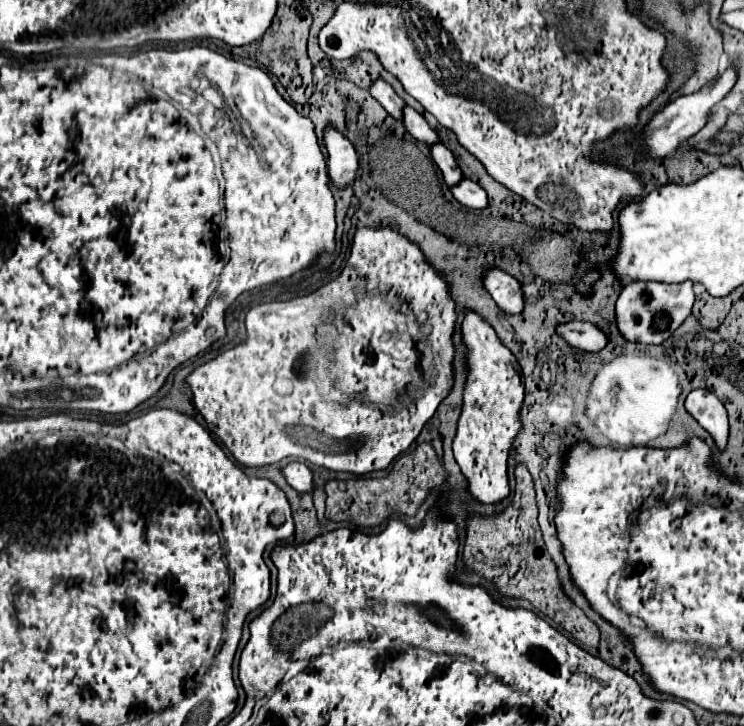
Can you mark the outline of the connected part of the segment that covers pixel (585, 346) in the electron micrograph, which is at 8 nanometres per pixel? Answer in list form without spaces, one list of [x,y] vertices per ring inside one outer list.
[[[572,321],[572,323],[560,325],[558,333],[572,347],[578,347],[582,351],[600,351],[608,343],[608,335],[600,327],[592,323],[584,323],[584,321]]]

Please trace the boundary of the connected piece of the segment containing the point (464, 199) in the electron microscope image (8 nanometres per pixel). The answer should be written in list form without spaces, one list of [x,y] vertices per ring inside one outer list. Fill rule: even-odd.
[[[462,179],[456,187],[450,187],[450,189],[452,189],[454,199],[464,207],[470,207],[470,209],[486,209],[488,207],[486,191],[470,179]]]

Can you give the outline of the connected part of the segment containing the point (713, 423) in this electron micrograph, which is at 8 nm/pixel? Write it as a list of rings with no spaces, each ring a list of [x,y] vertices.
[[[694,389],[686,397],[686,409],[714,437],[718,449],[724,449],[728,439],[728,415],[722,401],[710,389]]]

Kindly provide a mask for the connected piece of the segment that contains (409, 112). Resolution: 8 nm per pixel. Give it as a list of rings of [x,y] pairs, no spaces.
[[[406,107],[404,109],[404,127],[406,127],[406,131],[408,133],[412,133],[418,141],[422,141],[424,145],[428,145],[428,147],[432,147],[432,145],[436,145],[436,143],[442,143],[440,141],[440,137],[438,137],[438,133],[428,125],[428,121],[418,113],[418,111],[414,111],[412,107]]]

